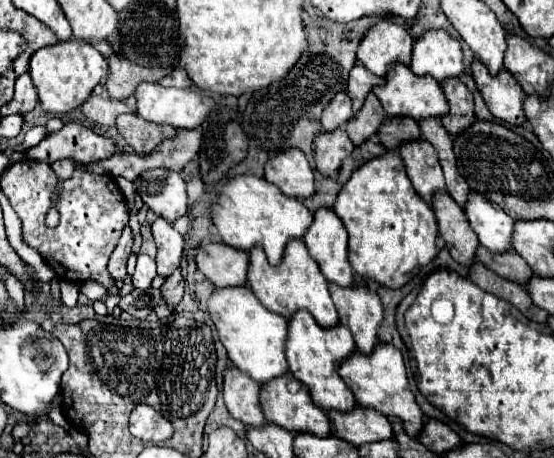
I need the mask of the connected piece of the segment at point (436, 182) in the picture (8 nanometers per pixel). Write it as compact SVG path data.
M414 140L400 146L400 158L406 166L408 178L414 190L426 204L432 204L436 192L444 192L444 174L438 162L438 154L428 140Z

